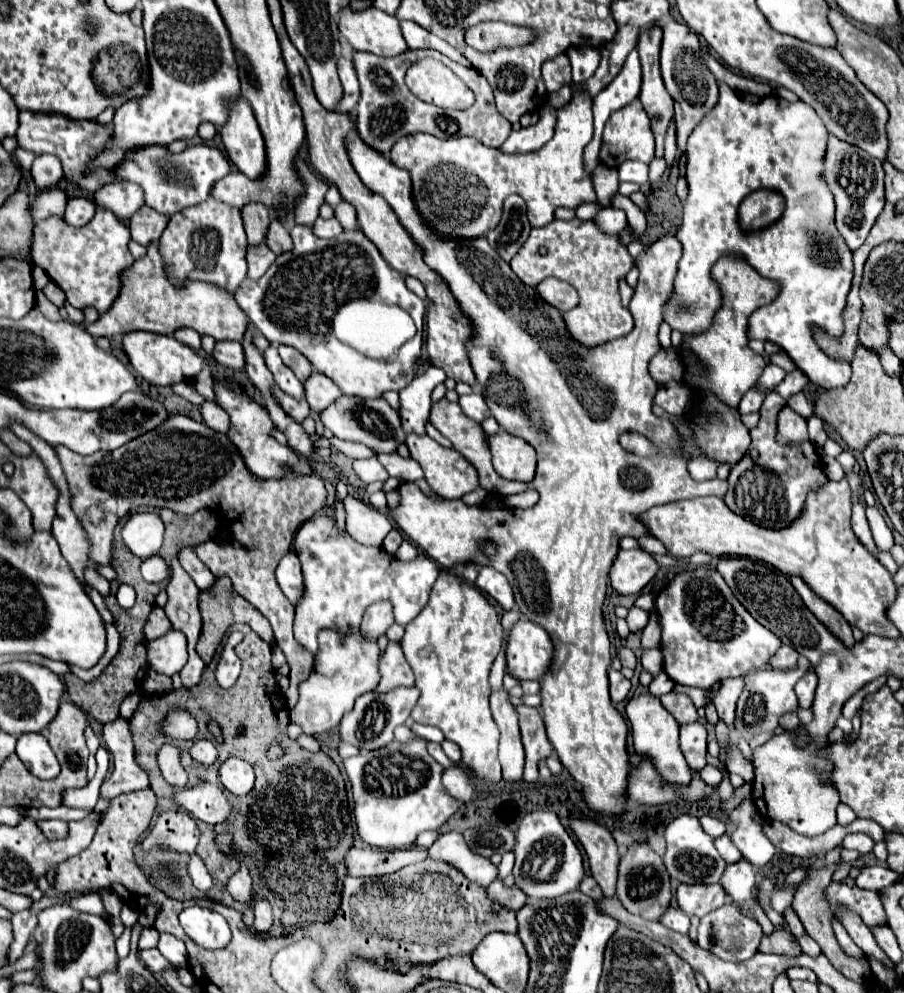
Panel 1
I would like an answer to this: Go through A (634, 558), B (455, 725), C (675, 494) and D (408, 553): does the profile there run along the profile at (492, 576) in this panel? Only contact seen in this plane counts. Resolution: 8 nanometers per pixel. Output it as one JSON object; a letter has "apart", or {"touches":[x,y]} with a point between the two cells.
{"A":"apart","B":{"touches":[485,595]},"C":{"touches":[505,577]},"D":"apart"}

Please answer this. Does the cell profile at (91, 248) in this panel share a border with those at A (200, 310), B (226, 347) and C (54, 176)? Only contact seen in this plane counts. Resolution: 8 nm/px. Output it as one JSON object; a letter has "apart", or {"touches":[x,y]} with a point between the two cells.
{"A":{"touches":[120,289]},"B":"apart","C":"apart"}

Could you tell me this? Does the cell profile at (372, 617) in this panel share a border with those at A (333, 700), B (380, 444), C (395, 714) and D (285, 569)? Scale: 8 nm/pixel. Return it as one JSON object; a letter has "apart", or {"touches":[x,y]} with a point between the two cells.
{"A":{"touches":[364,640]},"B":"apart","C":"apart","D":"apart"}

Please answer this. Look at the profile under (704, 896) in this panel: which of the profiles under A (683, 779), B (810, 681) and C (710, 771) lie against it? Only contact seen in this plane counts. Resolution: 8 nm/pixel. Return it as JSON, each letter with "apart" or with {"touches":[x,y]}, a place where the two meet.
{"A":"apart","B":"apart","C":"apart"}

